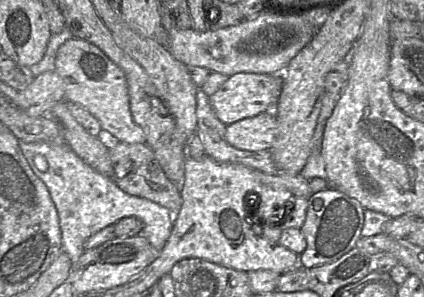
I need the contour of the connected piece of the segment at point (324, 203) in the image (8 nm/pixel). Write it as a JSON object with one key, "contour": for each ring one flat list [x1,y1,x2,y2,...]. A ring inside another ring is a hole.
{"contour":[[331,187,313,193,308,200,306,218,300,228,307,246,299,255,299,265,312,268,334,262,355,248,357,240,362,236,365,209,356,199]]}

